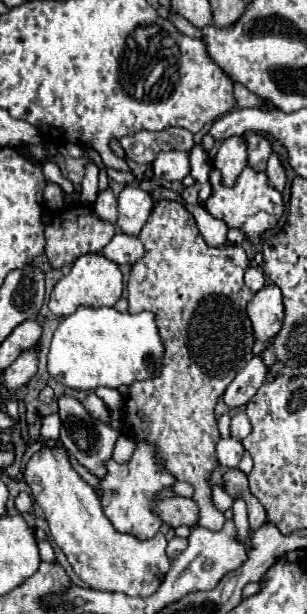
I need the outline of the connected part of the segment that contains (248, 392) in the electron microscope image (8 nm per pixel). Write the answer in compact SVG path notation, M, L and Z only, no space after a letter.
M256 354L252 356L252 360L248 360L244 370L232 380L232 384L224 394L224 402L230 408L246 404L266 380L268 380L268 366L264 364L262 356Z

